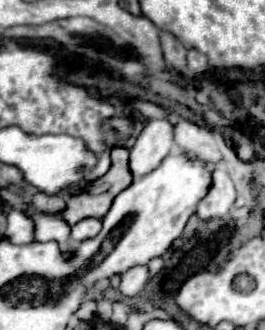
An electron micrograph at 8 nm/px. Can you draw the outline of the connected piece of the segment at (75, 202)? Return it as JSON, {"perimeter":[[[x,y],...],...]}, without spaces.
{"perimeter":[[[114,147],[110,171],[104,177],[98,177],[96,181],[92,181],[86,187],[86,193],[82,193],[82,197],[70,197],[62,217],[70,225],[76,225],[78,221],[88,217],[102,219],[108,213],[114,197],[134,181],[128,163],[130,163],[128,149]]]}

